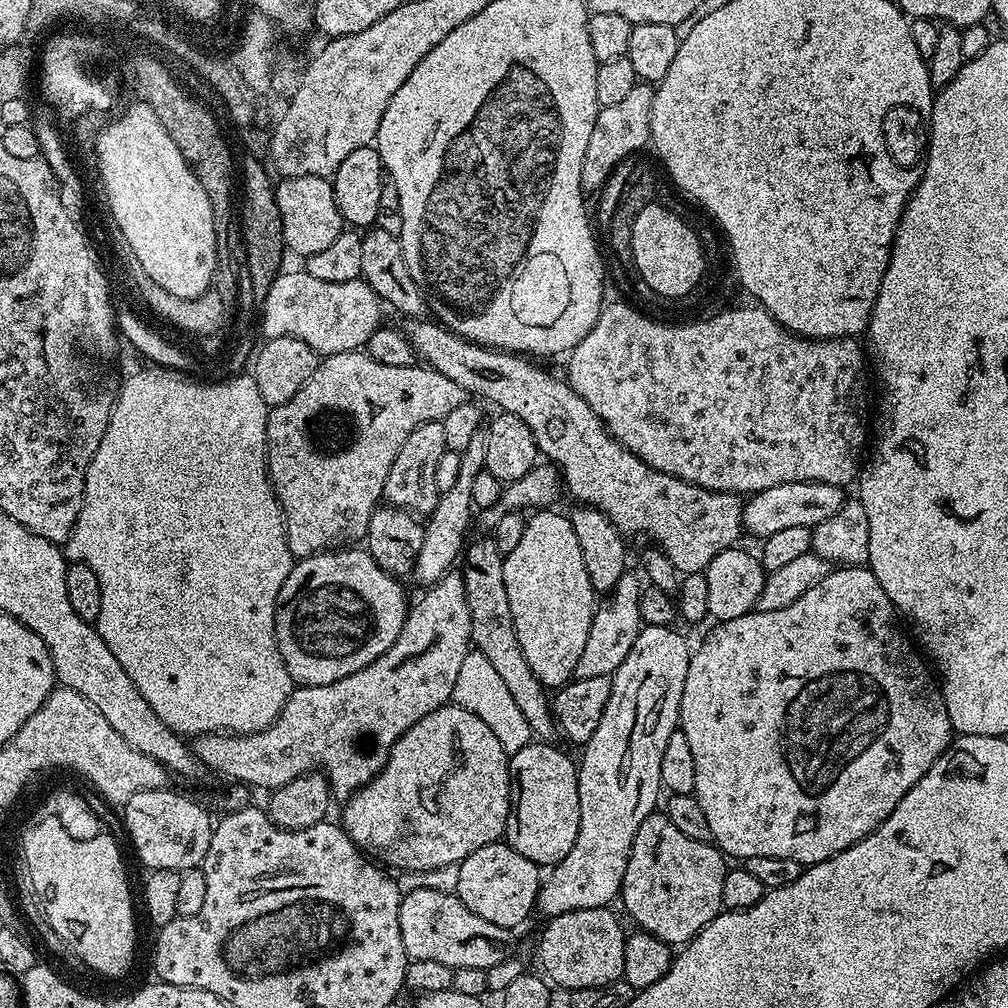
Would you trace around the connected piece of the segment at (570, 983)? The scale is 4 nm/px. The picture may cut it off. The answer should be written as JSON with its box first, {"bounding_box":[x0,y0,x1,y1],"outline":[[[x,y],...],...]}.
{"bounding_box":[540,907,626,989],"outline":[[[611,907],[574,910],[553,916],[545,923],[548,925],[540,936],[540,964],[543,975],[557,989],[606,986],[606,982],[623,977],[626,932],[620,929],[612,911]]]}

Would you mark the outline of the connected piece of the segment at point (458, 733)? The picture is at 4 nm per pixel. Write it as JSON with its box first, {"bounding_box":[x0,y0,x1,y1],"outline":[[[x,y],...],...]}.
{"bounding_box":[342,702,512,874],"outline":[[[449,702],[443,708],[426,714],[426,718],[422,718],[414,726],[410,726],[410,730],[406,730],[406,734],[402,734],[402,738],[398,738],[398,742],[394,742],[383,770],[369,784],[363,784],[360,789],[343,801],[344,820],[342,819],[342,827],[350,839],[359,846],[361,852],[389,869],[401,868],[400,872],[404,874],[409,872],[424,873],[438,867],[459,865],[460,861],[466,859],[470,854],[474,854],[474,850],[482,850],[482,846],[497,843],[504,835],[508,815],[512,809],[512,779],[508,769],[509,755],[502,746],[502,742],[498,742],[494,730],[490,730],[490,726],[486,726],[486,722],[482,722],[482,718],[470,714],[470,710],[462,710],[456,704]]]}

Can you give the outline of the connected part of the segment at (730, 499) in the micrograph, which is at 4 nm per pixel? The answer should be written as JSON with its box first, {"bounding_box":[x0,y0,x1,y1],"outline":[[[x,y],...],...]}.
{"bounding_box":[402,318,744,574],"outline":[[[412,318],[407,321],[408,325],[403,325],[402,331],[407,336],[410,346],[412,347],[413,353],[417,357],[420,356],[427,367],[433,368],[438,374],[446,374],[446,378],[450,378],[450,382],[458,382],[458,386],[462,386],[462,390],[466,394],[472,392],[481,401],[493,400],[497,404],[497,409],[500,412],[509,412],[514,414],[518,418],[522,418],[522,422],[526,422],[526,426],[530,426],[530,434],[534,434],[534,442],[536,443],[539,455],[547,458],[551,463],[555,464],[560,469],[560,475],[562,477],[563,487],[570,495],[576,499],[581,505],[589,508],[597,508],[602,510],[610,518],[610,522],[614,522],[614,526],[620,532],[624,533],[625,537],[632,538],[632,536],[649,536],[651,543],[657,548],[661,548],[666,554],[666,558],[670,558],[670,562],[674,562],[674,566],[682,574],[689,572],[703,572],[705,568],[710,566],[710,562],[718,554],[722,554],[722,550],[733,547],[737,543],[736,540],[739,536],[742,536],[744,532],[744,500],[741,499],[737,493],[734,492],[715,492],[714,490],[706,490],[702,486],[694,486],[690,482],[686,482],[682,478],[674,478],[670,474],[666,474],[662,470],[656,470],[651,468],[646,462],[642,462],[642,458],[638,458],[629,450],[626,446],[622,446],[619,442],[613,438],[611,432],[600,421],[600,416],[594,414],[594,410],[589,406],[582,398],[575,392],[574,389],[568,385],[567,379],[555,376],[552,372],[547,372],[544,368],[539,368],[539,363],[533,362],[531,359],[525,358],[520,354],[513,354],[511,352],[501,352],[494,348],[485,348],[483,344],[474,344],[469,340],[464,340],[460,336],[456,336],[453,332],[448,331],[443,324],[437,322],[432,318]]]}

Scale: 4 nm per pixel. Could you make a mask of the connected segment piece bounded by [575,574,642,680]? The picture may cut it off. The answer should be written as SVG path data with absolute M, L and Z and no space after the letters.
M624 575L616 589L610 594L610 598L605 599L608 601L605 604L603 601L597 607L590 626L590 634L586 638L586 650L582 650L582 658L578 658L576 663L575 679L611 677L612 673L618 670L618 666L622 666L626 654L630 654L630 648L634 646L642 627L640 619L642 580L639 575L637 576Z

